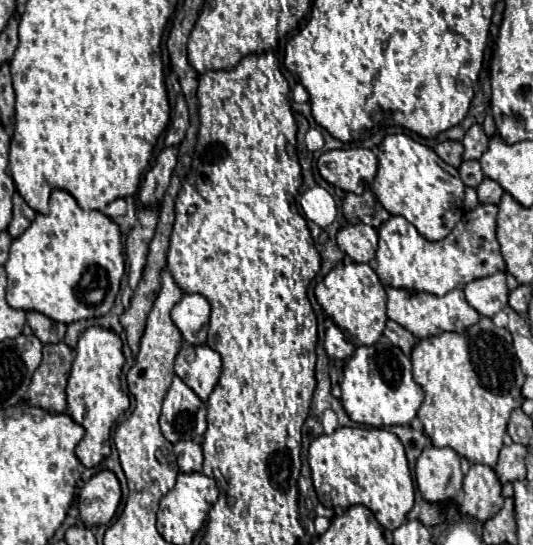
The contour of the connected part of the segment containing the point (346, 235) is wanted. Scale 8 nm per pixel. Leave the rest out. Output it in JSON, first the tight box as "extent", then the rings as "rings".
{"extent":[337,222,377,262],"rings":[[[363,222],[343,226],[337,232],[337,244],[355,262],[371,262],[377,252],[377,230]]]}

